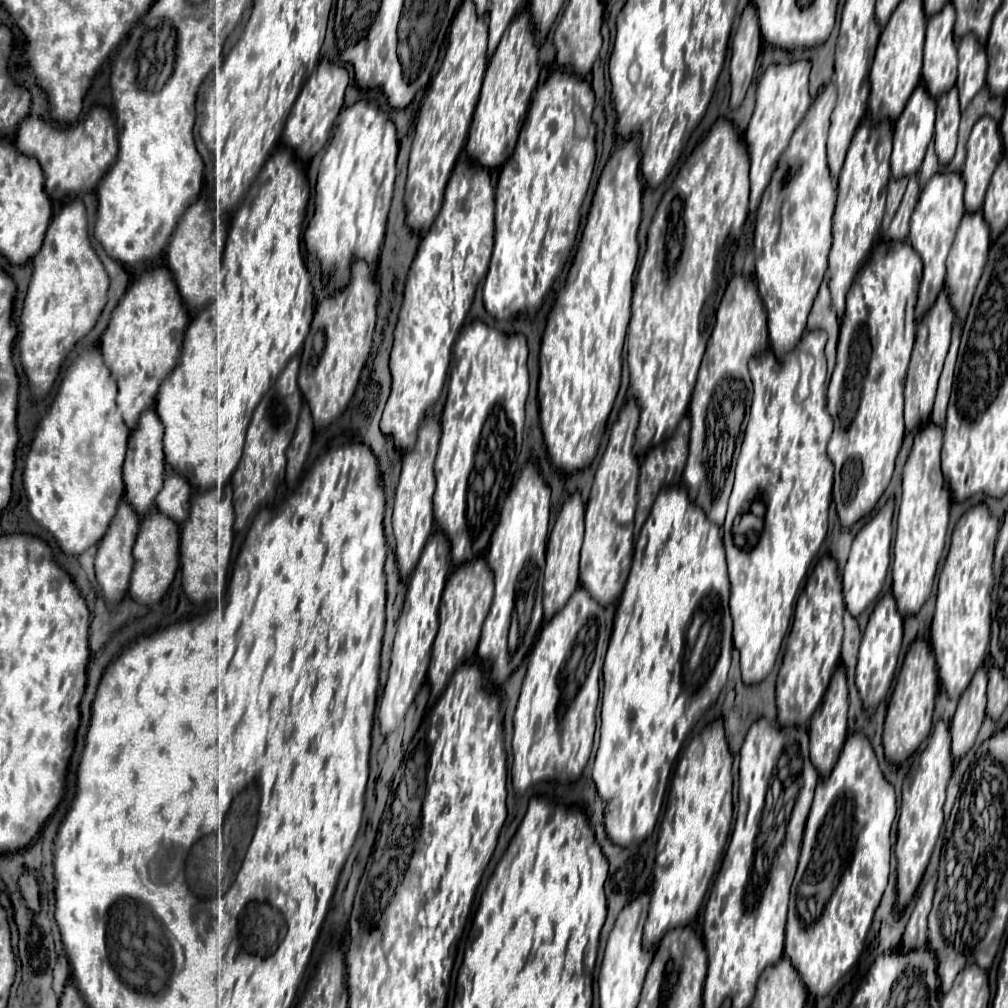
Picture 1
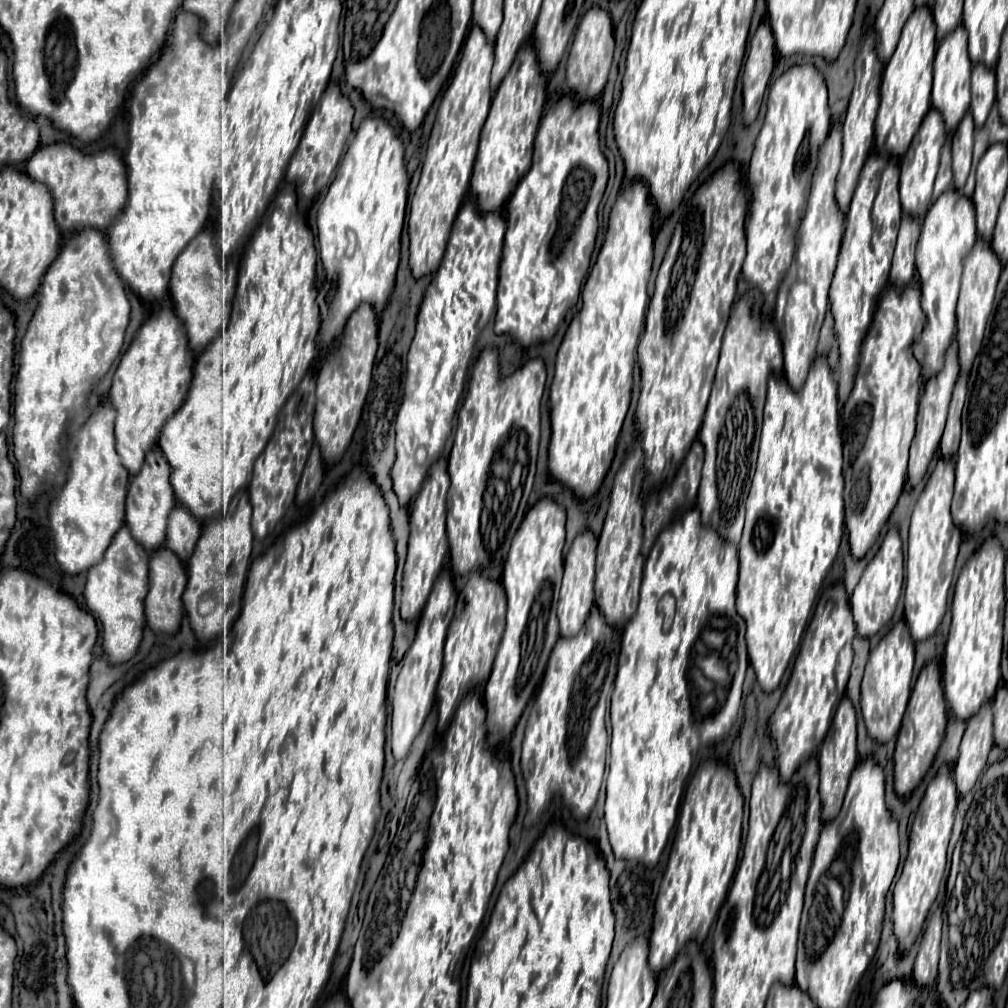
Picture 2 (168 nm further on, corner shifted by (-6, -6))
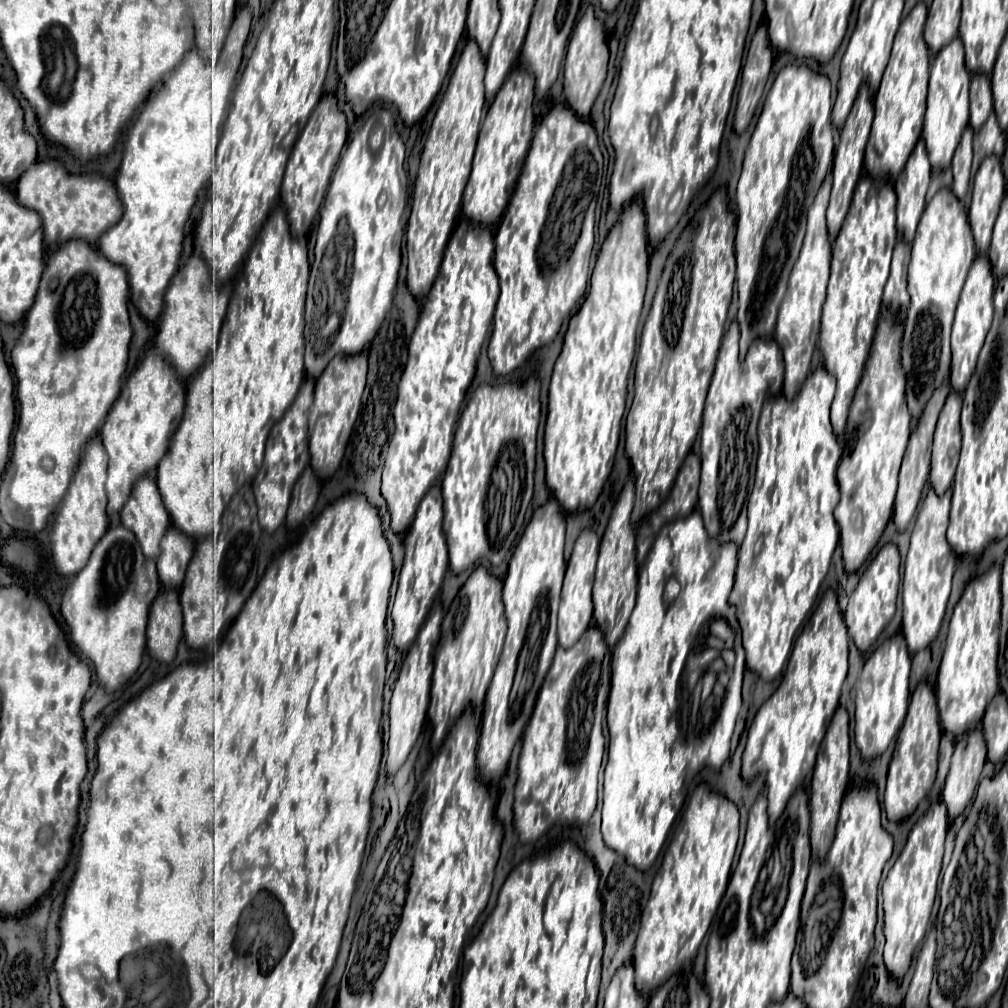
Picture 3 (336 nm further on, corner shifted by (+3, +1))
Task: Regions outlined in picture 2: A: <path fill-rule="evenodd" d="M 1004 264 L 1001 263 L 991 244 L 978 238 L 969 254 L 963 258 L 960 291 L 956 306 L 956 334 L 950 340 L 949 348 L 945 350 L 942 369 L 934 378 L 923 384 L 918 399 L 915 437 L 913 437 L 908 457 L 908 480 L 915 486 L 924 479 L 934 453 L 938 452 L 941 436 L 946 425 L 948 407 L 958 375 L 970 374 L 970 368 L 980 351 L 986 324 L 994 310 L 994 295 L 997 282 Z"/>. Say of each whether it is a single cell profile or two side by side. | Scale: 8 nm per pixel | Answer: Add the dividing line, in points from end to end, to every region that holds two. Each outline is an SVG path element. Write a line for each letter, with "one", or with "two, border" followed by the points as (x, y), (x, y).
A: two, border (955, 335), (957, 362), (961, 372)

